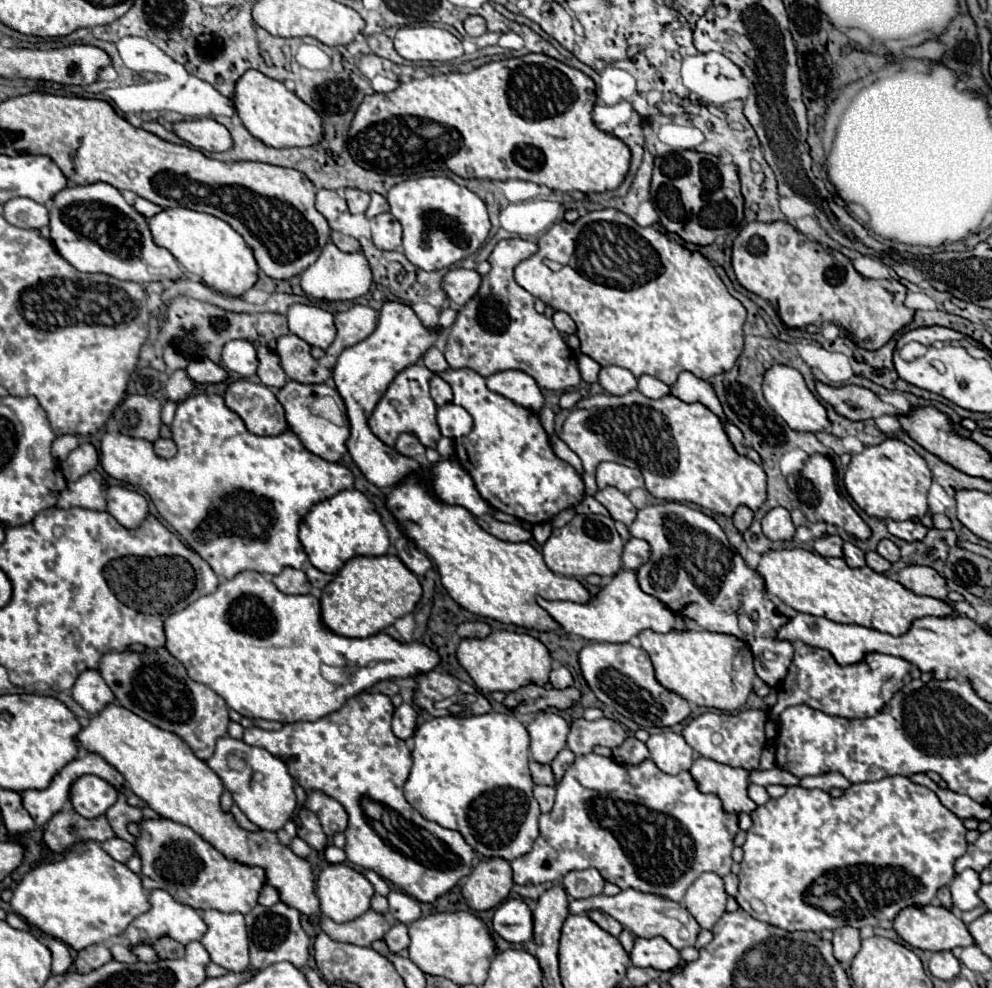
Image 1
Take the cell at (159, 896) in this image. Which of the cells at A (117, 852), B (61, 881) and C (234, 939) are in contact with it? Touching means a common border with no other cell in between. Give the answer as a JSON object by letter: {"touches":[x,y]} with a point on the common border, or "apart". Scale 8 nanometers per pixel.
{"A":"apart","B":{"touches":[139,914]},"C":{"touches":[205,924]}}

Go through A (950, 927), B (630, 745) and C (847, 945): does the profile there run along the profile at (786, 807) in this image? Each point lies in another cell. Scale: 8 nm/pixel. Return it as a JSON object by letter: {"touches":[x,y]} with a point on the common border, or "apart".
{"A":{"touches":[910,905]},"B":"apart","C":{"touches":[847,925]}}

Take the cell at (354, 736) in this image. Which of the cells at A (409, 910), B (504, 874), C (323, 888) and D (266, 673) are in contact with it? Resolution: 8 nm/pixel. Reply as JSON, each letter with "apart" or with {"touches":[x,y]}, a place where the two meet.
{"A":{"touches":[407,894]},"B":{"touches":[469,874]},"C":{"touches":[353,865]},"D":{"touches":[328,713]}}

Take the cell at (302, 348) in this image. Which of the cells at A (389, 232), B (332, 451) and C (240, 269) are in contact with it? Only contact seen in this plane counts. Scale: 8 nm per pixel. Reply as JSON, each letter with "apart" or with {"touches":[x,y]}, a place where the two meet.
{"A":"apart","B":{"touches":[305,383]},"C":"apart"}

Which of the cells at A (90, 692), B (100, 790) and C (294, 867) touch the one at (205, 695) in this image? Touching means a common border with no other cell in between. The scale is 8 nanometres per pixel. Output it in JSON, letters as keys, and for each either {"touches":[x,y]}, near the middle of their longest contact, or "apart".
{"A":{"touches":[106,685]},"B":"apart","C":{"touches":[161,728]}}

